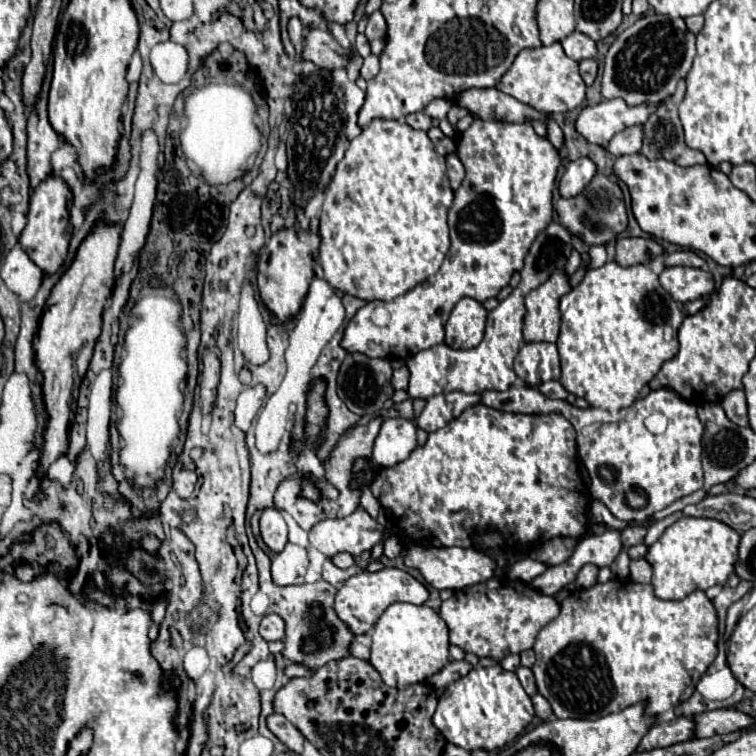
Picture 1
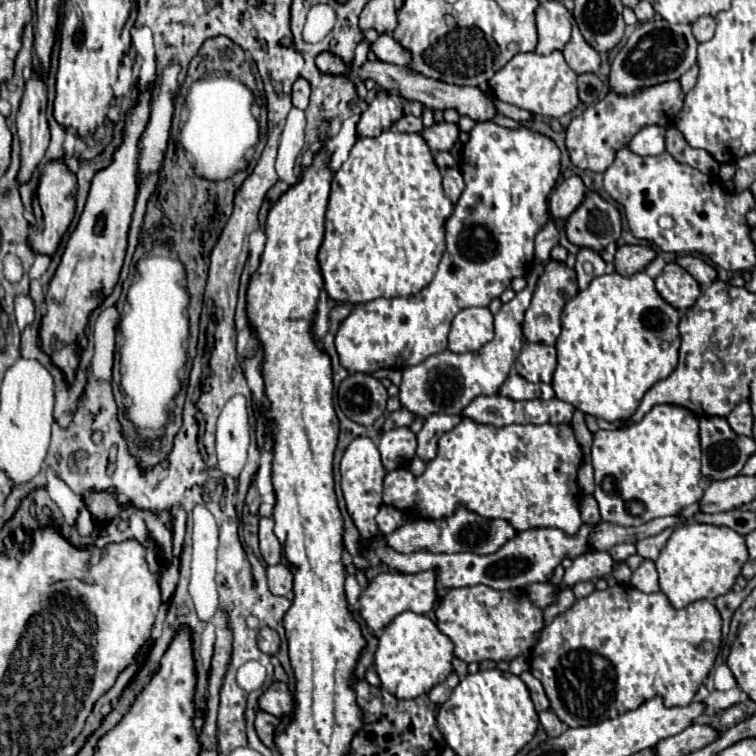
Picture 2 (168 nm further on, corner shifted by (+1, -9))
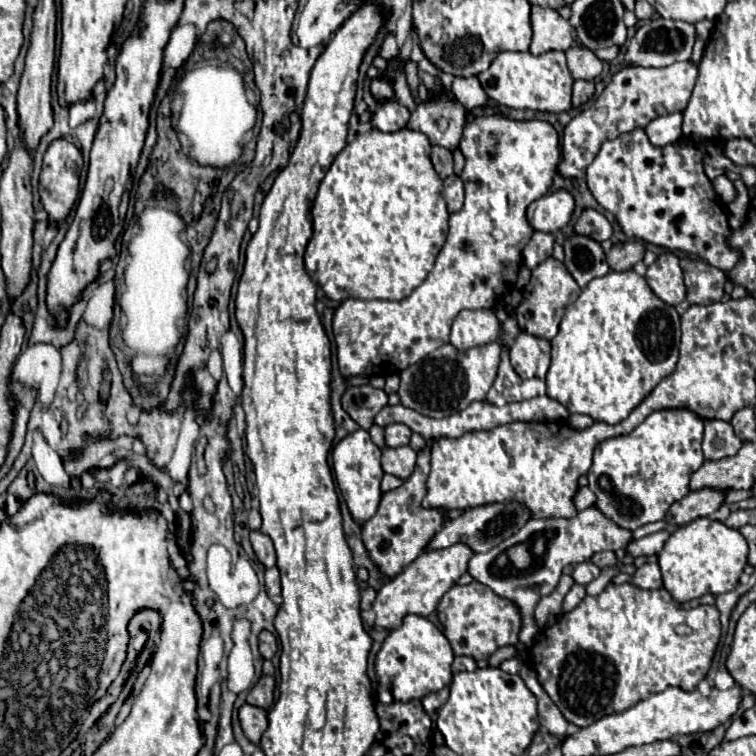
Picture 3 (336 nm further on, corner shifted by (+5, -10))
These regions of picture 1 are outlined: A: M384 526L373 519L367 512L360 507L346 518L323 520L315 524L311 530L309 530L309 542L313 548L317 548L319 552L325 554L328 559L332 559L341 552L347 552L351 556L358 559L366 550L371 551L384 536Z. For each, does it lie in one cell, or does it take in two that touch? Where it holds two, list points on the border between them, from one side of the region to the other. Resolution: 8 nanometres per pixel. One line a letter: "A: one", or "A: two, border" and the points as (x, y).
A: one

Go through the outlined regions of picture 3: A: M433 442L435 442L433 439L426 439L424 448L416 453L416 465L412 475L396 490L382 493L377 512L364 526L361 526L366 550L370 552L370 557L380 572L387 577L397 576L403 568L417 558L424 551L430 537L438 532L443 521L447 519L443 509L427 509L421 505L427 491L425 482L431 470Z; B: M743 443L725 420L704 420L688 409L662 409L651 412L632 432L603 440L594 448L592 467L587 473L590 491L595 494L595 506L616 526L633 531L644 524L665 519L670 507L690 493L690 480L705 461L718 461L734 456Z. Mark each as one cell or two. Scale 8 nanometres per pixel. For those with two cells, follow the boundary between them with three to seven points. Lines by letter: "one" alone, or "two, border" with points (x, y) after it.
A: one
B: two, border (704, 420), (700, 447), (702, 457), (705, 460)

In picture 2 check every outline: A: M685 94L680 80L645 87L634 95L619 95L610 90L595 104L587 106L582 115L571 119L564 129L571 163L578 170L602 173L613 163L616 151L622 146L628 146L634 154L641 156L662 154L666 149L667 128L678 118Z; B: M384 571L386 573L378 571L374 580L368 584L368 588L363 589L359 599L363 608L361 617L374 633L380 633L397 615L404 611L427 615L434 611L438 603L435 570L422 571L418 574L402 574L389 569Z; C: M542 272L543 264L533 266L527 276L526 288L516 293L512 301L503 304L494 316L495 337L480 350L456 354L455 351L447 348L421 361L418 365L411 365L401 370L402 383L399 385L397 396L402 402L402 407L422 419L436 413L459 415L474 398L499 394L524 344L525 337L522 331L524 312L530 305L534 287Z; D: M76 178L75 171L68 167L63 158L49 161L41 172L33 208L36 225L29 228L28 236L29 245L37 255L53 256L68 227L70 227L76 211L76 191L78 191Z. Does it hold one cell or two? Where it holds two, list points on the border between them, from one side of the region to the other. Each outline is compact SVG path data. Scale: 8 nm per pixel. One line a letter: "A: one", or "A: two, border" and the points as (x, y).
A: two, border (667, 127), (661, 124), (646, 125), (627, 145)
B: one
C: one
D: one

